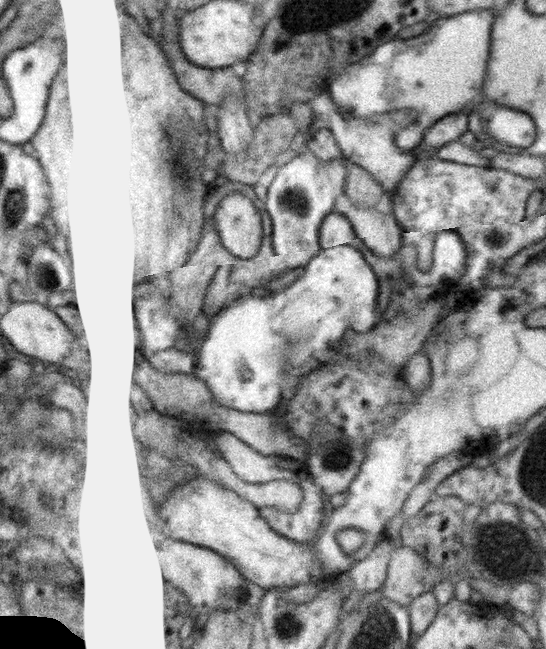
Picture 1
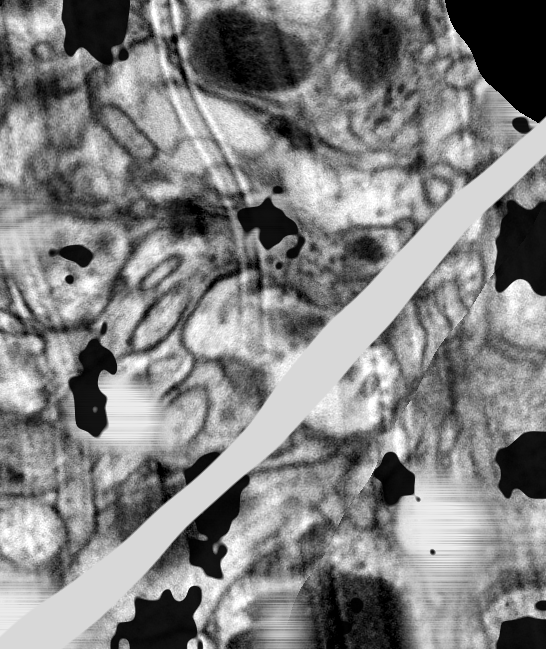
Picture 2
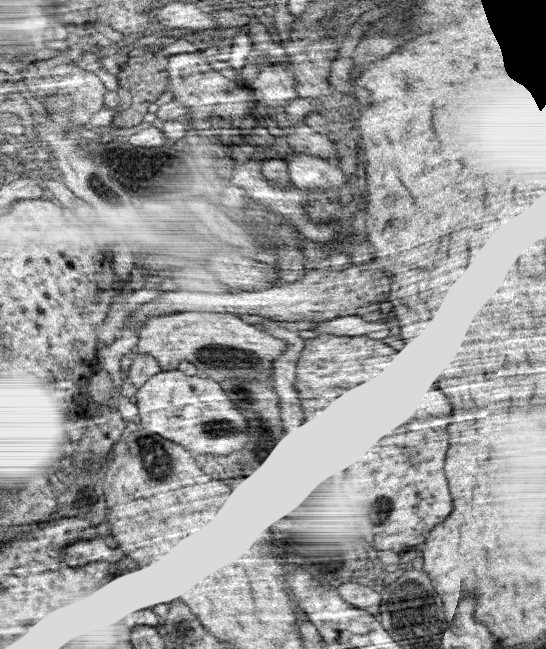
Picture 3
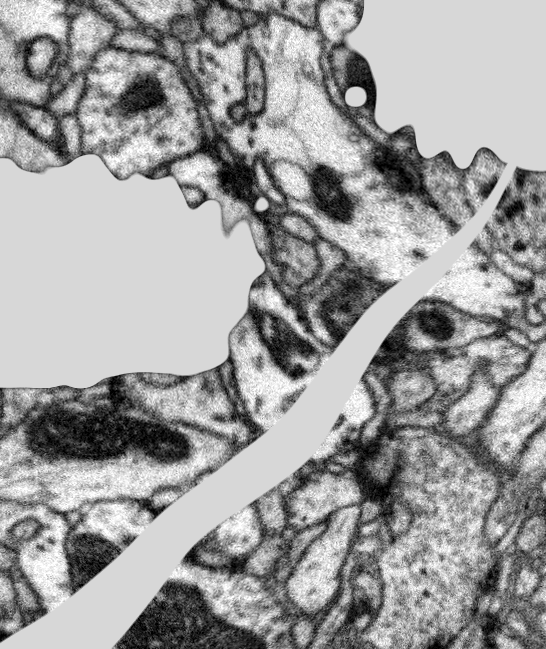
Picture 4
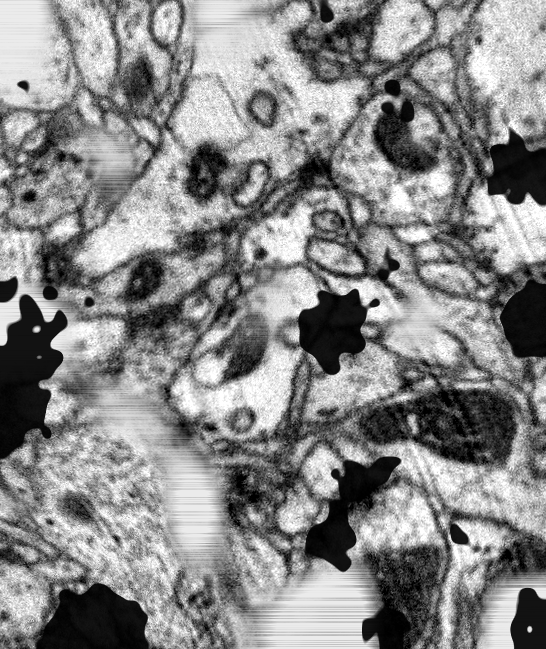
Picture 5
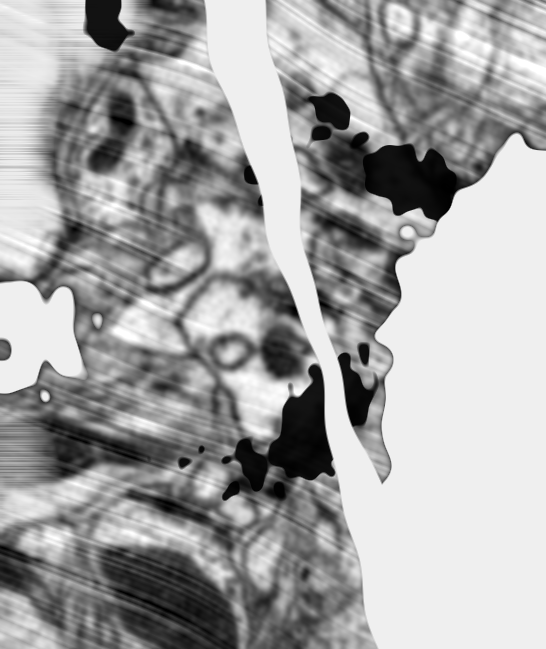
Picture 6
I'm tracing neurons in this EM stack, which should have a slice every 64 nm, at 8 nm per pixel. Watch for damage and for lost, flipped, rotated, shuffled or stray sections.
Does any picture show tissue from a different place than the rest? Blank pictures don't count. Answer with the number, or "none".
3

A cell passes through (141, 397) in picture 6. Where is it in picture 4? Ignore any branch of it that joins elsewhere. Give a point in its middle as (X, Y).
(204, 400)

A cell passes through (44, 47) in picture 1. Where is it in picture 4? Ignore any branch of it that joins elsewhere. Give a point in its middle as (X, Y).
(44, 562)

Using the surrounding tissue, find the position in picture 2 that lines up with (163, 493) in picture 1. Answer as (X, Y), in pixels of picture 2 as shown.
(519, 367)

